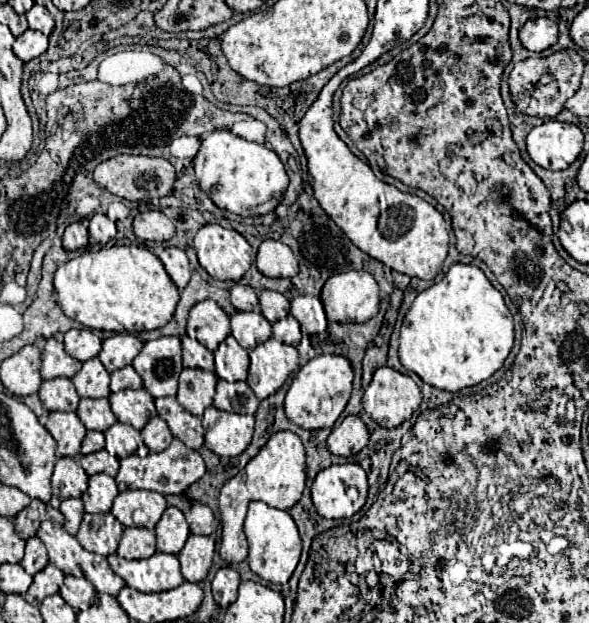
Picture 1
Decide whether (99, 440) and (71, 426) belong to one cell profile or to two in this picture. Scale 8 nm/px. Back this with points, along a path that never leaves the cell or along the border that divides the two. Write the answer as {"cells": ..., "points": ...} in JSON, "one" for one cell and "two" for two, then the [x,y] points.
{"cells":"two","points":[[80,456],[80,448],[88,430]]}

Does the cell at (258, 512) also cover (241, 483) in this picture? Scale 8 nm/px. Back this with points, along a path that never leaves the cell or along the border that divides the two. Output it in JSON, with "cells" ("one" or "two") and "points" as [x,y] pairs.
{"cells":"two","points":[[246,561],[248,557],[248,541],[244,532],[244,522],[248,506],[252,502],[262,501],[274,508],[288,511]]}

